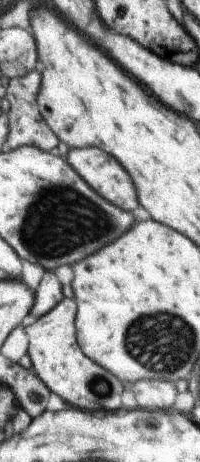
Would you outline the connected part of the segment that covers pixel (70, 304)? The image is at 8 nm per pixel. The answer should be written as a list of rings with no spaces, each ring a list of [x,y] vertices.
[[[63,297],[57,304],[35,322],[23,327],[28,347],[26,353],[30,358],[34,375],[57,396],[76,406],[82,411],[97,410],[97,413],[107,414],[121,406],[121,392],[124,385],[109,372],[95,364],[81,352],[76,341],[74,318],[76,302],[73,298]]]

